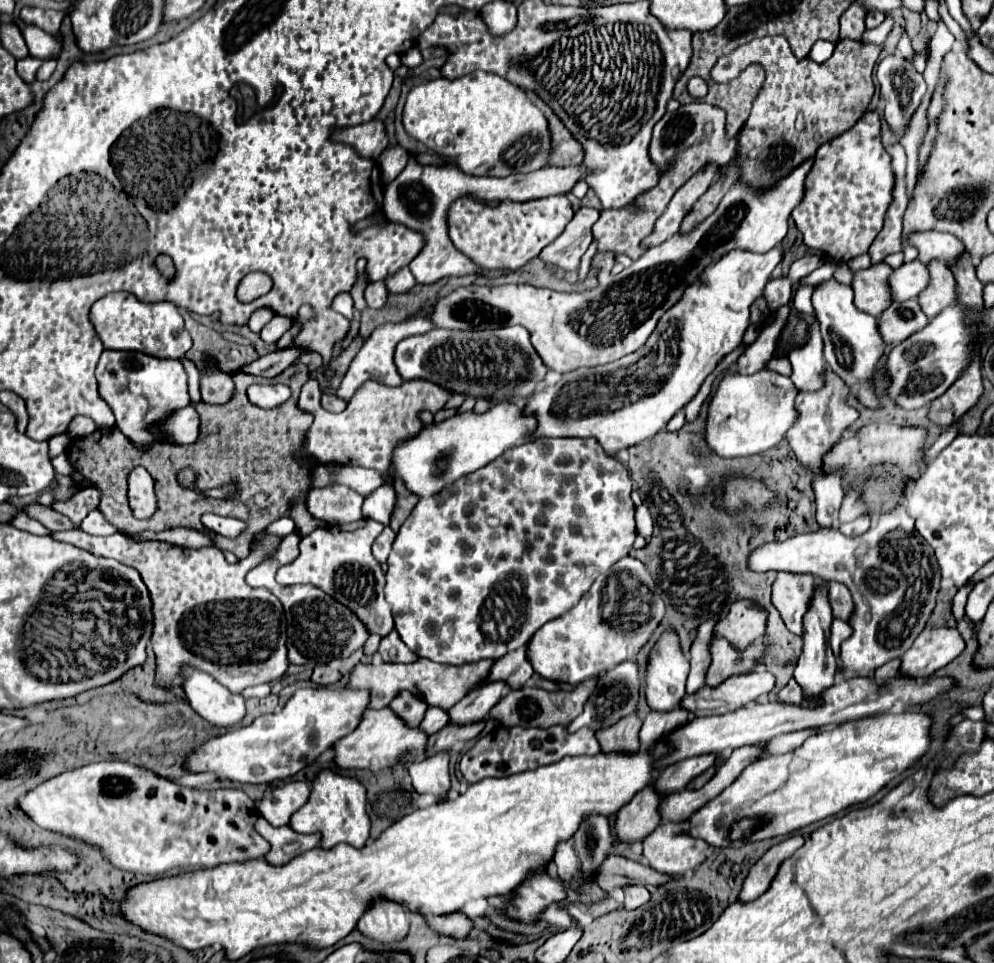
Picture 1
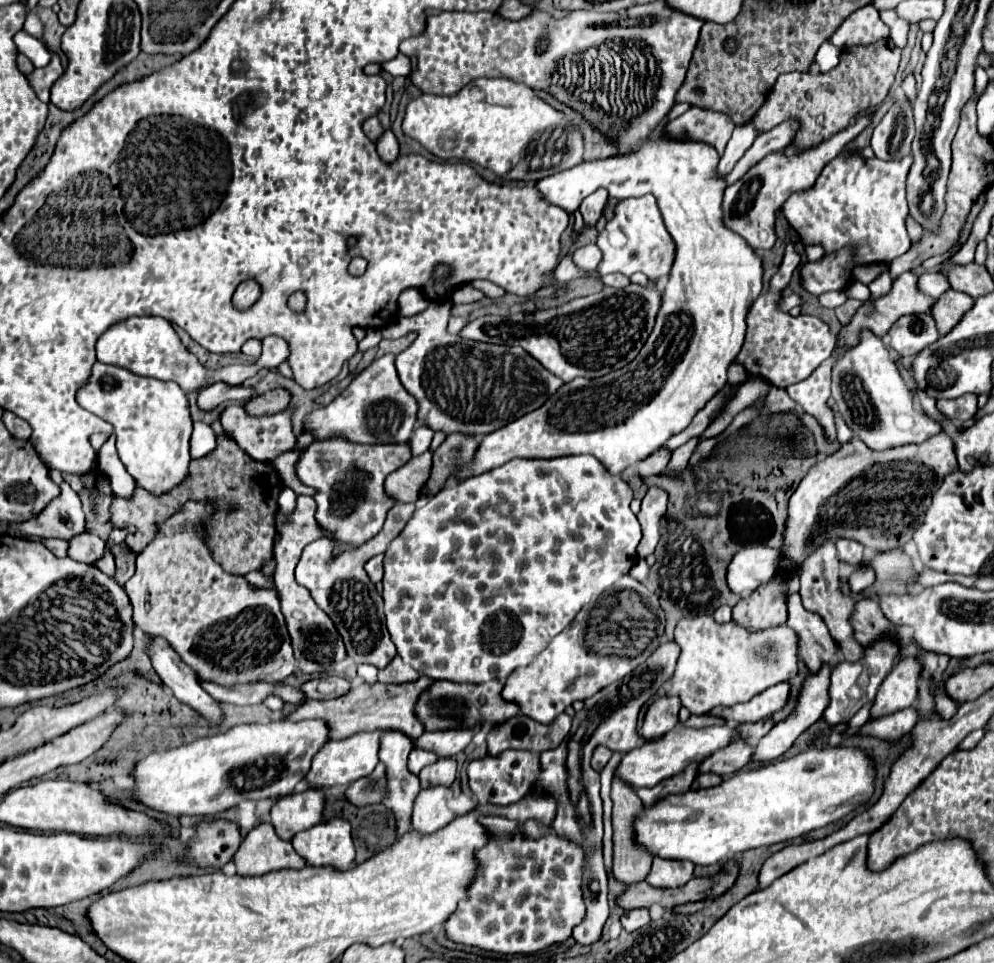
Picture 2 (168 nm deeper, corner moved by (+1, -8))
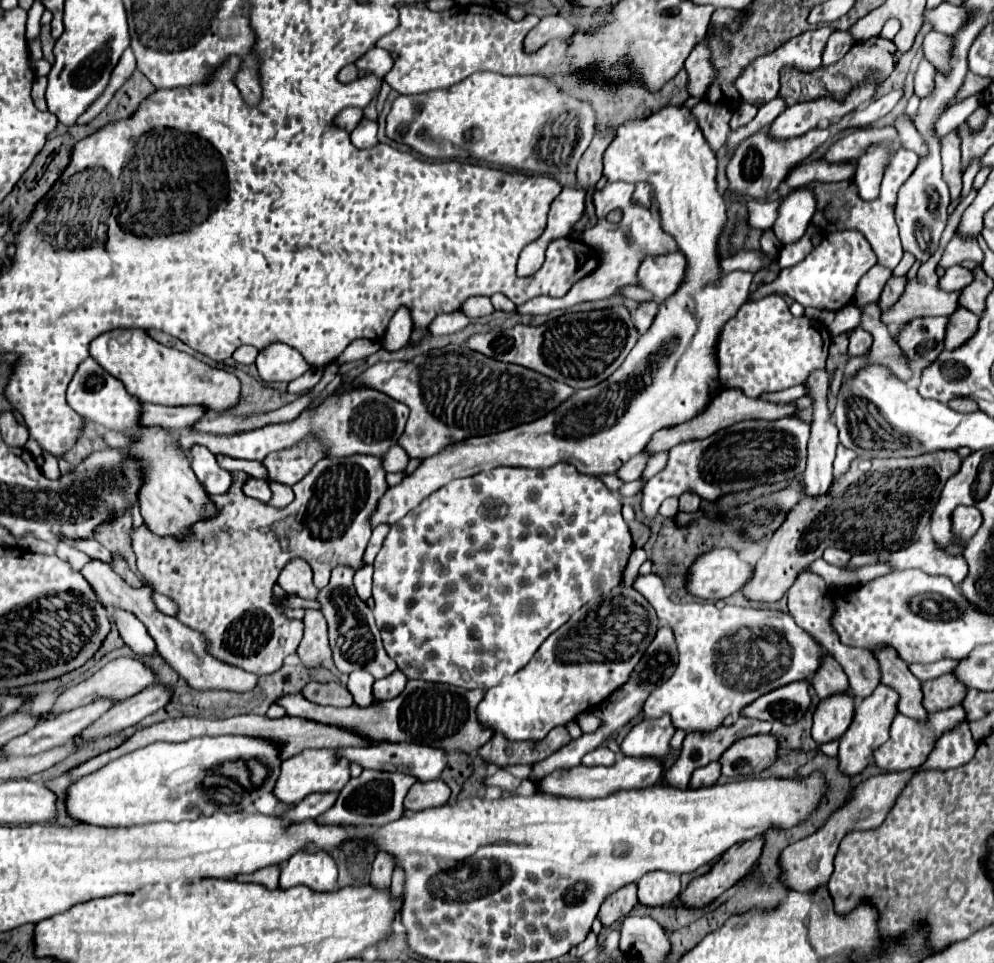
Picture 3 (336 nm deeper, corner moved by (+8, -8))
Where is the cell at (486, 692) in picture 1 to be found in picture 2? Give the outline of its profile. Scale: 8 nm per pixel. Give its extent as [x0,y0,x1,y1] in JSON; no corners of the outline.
[415,726,481,756]

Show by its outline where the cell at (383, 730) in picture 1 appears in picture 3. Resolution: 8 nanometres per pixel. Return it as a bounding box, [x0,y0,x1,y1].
[274,750,350,806]

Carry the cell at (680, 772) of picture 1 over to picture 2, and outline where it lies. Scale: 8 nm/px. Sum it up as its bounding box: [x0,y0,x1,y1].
[699,740,753,776]

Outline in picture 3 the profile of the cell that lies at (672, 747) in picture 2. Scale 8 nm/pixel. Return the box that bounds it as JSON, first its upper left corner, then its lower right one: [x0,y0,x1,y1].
[536,758,662,800]

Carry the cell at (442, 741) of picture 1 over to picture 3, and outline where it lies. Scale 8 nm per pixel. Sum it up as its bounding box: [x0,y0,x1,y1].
[404,780,450,812]

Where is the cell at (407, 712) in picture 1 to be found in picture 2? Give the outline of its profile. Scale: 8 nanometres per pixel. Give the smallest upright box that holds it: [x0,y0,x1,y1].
[379,730,419,834]

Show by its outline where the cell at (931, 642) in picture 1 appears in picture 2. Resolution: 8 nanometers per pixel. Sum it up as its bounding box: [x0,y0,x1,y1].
[871,656,923,718]

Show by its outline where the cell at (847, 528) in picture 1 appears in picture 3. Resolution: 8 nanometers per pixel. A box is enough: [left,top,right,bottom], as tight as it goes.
[824,548,850,568]

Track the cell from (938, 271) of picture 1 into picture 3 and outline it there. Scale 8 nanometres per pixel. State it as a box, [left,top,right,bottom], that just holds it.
[946,308,978,350]

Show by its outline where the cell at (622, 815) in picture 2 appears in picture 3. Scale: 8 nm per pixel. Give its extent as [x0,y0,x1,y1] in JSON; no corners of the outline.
[598,884,638,926]

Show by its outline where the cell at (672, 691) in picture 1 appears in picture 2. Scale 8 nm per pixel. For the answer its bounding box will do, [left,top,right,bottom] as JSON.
[639,694,681,740]

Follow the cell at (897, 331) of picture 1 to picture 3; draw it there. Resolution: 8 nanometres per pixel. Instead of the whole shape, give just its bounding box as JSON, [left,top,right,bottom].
[898,318,948,376]

